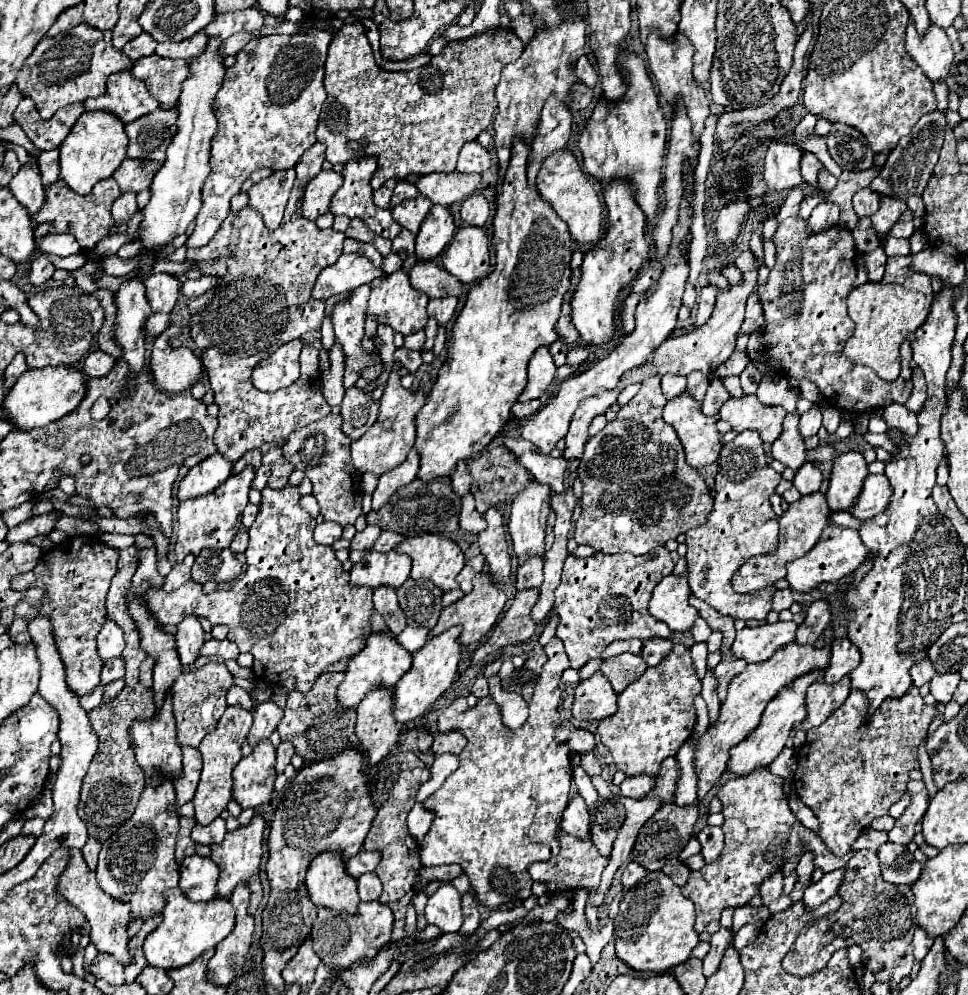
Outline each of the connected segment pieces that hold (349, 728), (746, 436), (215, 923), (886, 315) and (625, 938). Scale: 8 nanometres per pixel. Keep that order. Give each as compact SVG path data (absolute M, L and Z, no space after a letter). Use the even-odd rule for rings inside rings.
M324 673L316 679L314 687L308 693L292 691L286 697L284 719L278 725L278 733L282 741L290 741L296 747L296 755L304 759L304 763L314 763L322 759L332 759L334 755L354 747L354 723L356 711L344 709L336 701L336 689L342 683L344 673Z
M742 431L722 447L714 487L714 509L706 523L686 531L690 589L700 601L706 601L722 615L746 621L766 619L770 611L770 599L776 587L758 589L754 595L738 595L732 587L732 577L750 557L774 555L772 551L778 545L778 519L772 511L770 497L776 493L780 479L782 475L766 463L762 439L756 431Z
M180 889L164 891L166 905L162 909L162 923L146 937L144 941L144 957L148 965L160 969L178 969L194 959L198 959L204 951L216 947L232 929L234 929L234 909L230 901L212 899L206 903L188 901Z
M912 273L902 285L898 285L898 283L872 283L872 281L868 281L864 285L854 287L850 291L850 295L848 295L848 315L854 321L856 329L854 329L854 335L846 341L842 355L848 357L852 363L870 367L872 371L876 371L876 375L880 379L894 381L900 375L900 353L898 353L900 343L902 343L902 339L908 333L916 331L926 321L926 317L930 313L932 299L934 299L934 293L932 293L932 285L930 285L930 277L926 273Z
M662 871L648 873L642 883L628 891L622 888L609 906L609 915L616 915L616 955L636 971L666 973L686 963L692 949L700 943L700 935L694 931L694 903L682 897L680 887ZM624 891L626 895L621 901Z

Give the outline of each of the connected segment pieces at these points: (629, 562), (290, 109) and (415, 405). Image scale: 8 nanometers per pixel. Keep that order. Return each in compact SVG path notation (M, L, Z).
M656 547L646 555L634 557L624 555L604 555L594 553L588 559L568 555L562 571L562 581L556 593L554 611L560 615L556 637L562 639L566 653L570 657L570 667L580 669L590 659L596 659L606 651L606 647L616 639L652 639L670 637L672 631L666 623L654 619L648 611L648 601L654 587L662 577L670 575L674 561L666 547Z
M310 29L300 31L296 35L262 35L242 47L236 55L236 63L226 71L222 89L214 101L214 113L218 119L218 131L212 139L212 155L210 155L210 175L202 187L202 209L196 217L196 229L186 241L186 249L206 245L222 221L230 211L230 199L240 193L242 183L258 169L290 169L298 163L302 153L316 143L314 131L318 125L318 115L322 103L326 99L326 91L322 85L324 79L324 61L326 51L332 41L330 31Z
M390 373L388 383L384 387L384 395L380 399L380 411L378 411L378 419L374 423L374 427L370 427L370 431L366 431L360 439L352 441L350 451L352 451L352 461L358 473L374 473L374 475L382 475L382 471L390 471L394 467L398 467L398 463L402 463L406 459L406 455L410 453L414 439L416 439L416 429L414 429L414 417L416 413L422 409L422 405L426 403L426 395L418 393L418 391L408 391L400 385L400 377L398 373Z

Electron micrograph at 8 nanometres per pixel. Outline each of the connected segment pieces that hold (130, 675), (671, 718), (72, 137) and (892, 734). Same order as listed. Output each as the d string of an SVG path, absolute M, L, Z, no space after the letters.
M126 547L126 549L116 549L116 551L120 555L118 573L114 575L108 597L106 597L106 611L124 629L124 635L126 635L126 647L122 651L122 657L126 663L126 675L124 675L126 685L116 699L100 705L88 713L94 733L98 735L98 751L88 767L88 773L84 775L80 803L78 803L78 815L84 819L88 835L98 841L106 841L126 819L130 819L130 815L134 813L134 809L138 805L138 799L146 787L146 777L134 759L130 727L136 719L152 719L156 713L154 701L152 701L152 689L146 689L138 683L138 667L146 659L146 653L140 649L138 629L136 629L134 621L130 619L130 615L126 611L126 601L124 601L130 579L136 571L136 557L138 557L136 551L138 549Z
M674 645L672 653L660 665L648 667L644 671L642 679L630 683L630 687L626 687L618 695L618 711L616 711L616 715L610 715L610 717L602 719L600 725L598 725L600 741L608 747L616 769L624 771L626 777L634 777L634 775L650 775L650 777L654 777L654 775L658 775L658 767L660 767L662 759L674 755L694 731L694 723L696 723L694 695L700 693L700 685L702 683L694 675L690 651L688 651L686 645Z
M86 111L58 147L60 179L78 195L88 195L98 181L112 177L118 165L126 159L126 145L128 137L124 133L124 123L116 115L106 111Z
M912 687L906 695L902 695L902 697L898 697L898 699L886 699L886 701L870 715L870 721L865 721L865 717L868 715L868 699L863 691L852 690L846 699L846 703L844 703L842 707L838 707L838 711L834 711L834 715L830 715L820 727L814 727L814 729L808 731L806 743L798 749L798 769L796 769L796 773L794 773L794 787L796 787L796 793L798 793L800 801L802 801L804 805L808 805L808 807L812 809L812 813L814 813L814 817L820 821L818 837L824 841L824 845L828 847L828 851L832 851L832 853L838 855L838 857L846 855L846 853L852 849L852 843L858 839L858 835L860 835L876 817L884 817L884 815L888 813L890 805L896 803L896 801L902 797L902 793L906 791L906 785L908 785L908 773L910 773L912 769L918 769L916 749L918 749L920 741L922 741L924 735L926 735L926 729L928 729L928 725L930 725L930 721L932 721L934 711L936 711L936 707L934 707L934 705L926 705L926 703L922 701L922 695L918 693L918 689Z

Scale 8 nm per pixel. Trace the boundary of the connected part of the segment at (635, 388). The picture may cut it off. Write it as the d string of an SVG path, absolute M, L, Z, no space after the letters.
M634 383L627 386L618 396L617 403L620 407L627 405L638 393L641 387L640 383Z

